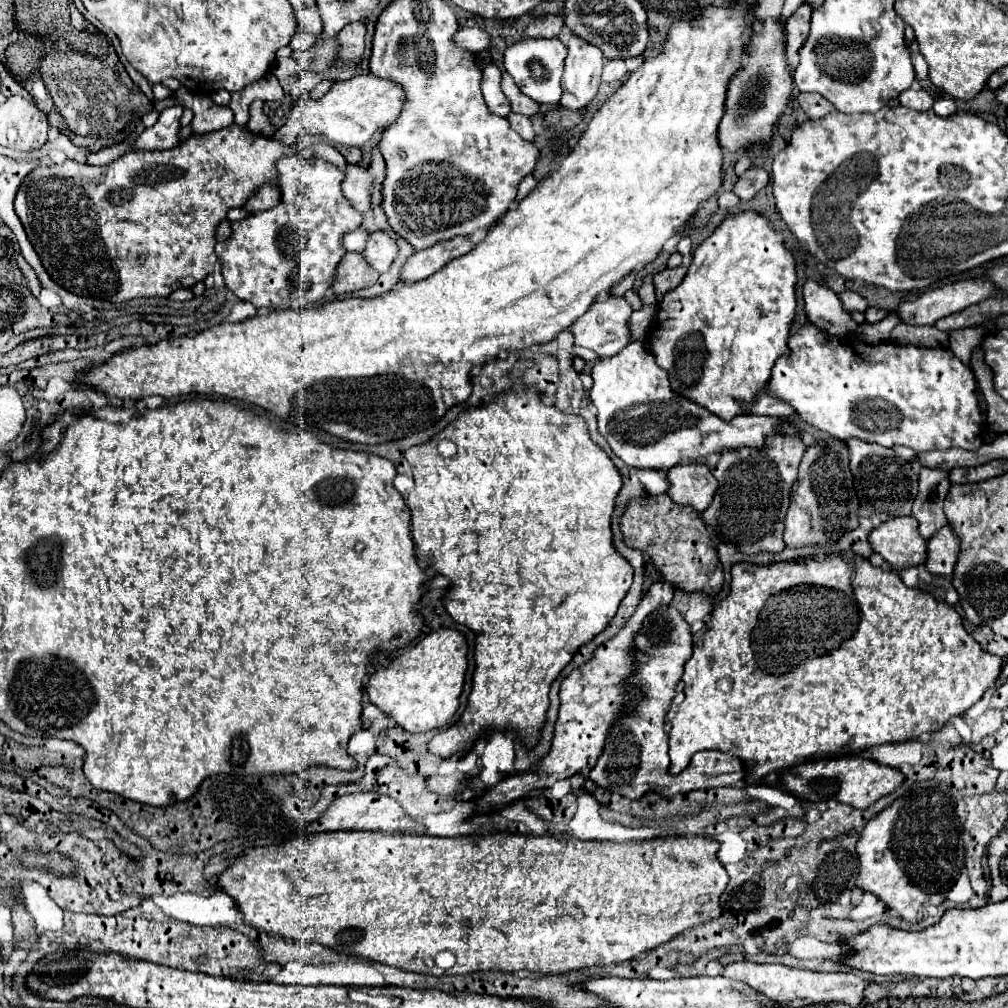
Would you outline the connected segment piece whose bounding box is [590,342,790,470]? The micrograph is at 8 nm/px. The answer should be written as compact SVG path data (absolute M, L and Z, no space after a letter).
M632 342L612 358L600 358L592 368L594 386L590 400L596 406L598 432L606 438L612 452L634 468L670 470L676 464L696 462L708 454L736 450L742 446L762 448L768 436L780 434L788 418L774 416L740 416L732 422L712 418L694 402L676 398L668 386L668 374L652 362L644 342Z

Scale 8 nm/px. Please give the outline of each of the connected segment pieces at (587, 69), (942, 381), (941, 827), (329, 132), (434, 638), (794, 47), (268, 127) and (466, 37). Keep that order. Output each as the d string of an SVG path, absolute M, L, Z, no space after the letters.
M574 34L568 40L568 58L562 76L562 98L560 108L582 110L596 94L600 86L600 74L604 56L600 48L580 42Z
M804 326L798 334L790 336L790 356L776 362L766 392L790 402L804 422L834 434L840 440L858 436L866 442L882 446L906 446L914 452L964 448L978 450L982 446L982 416L978 410L976 378L970 366L960 362L950 348L926 346L898 346L878 344L868 346L856 336L826 336L820 328Z
M918 782L890 808L866 824L856 844L860 872L856 886L878 896L902 920L928 918L930 906L940 906L964 868L962 826L948 798L936 782Z
M358 74L348 82L336 82L330 88L330 92L326 92L318 100L312 98L294 100L292 116L274 138L290 144L290 130L296 130L296 134L322 136L334 144L364 146L378 130L384 130L392 120L396 120L402 104L404 104L404 92L400 90L400 86L376 78L374 74Z
M438 628L416 646L396 656L384 670L370 676L366 694L374 706L386 712L408 732L430 732L444 728L460 706L464 674L468 668L466 640L458 630Z
M800 6L786 22L786 30L788 30L788 64L792 66L792 70L796 70L800 56L798 50L804 46L808 34L810 34L810 14L812 10L808 10L808 6Z
M260 99L254 100L250 105L250 118L248 120L248 128L254 132L254 134L262 134L262 136L274 136L276 134L276 128L268 122L268 118L264 116L263 112L264 102Z
M478 26L460 28L456 34L456 44L464 46L470 52L484 52L490 48L490 34Z

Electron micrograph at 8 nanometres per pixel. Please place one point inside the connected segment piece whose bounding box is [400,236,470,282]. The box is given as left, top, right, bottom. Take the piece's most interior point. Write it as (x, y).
(420, 265)

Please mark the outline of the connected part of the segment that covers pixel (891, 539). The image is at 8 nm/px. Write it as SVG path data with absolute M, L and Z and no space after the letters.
M890 518L868 534L868 542L898 572L924 564L926 542L916 530L916 518Z

